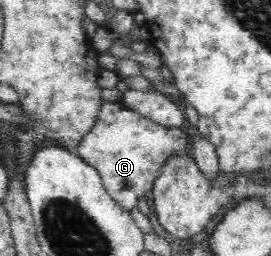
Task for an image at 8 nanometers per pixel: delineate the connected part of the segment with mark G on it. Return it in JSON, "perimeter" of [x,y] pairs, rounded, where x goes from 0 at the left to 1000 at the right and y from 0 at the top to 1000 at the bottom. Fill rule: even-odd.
{"perimeter":[[[435,391],[369,410],[354,473],[336,512],[299,543],[280,598],[365,672],[395,758],[480,832],[513,770],[565,746],[568,715],[616,629],[646,605],[672,613],[683,590],[697,590],[697,535],[675,504],[572,480]]]}

